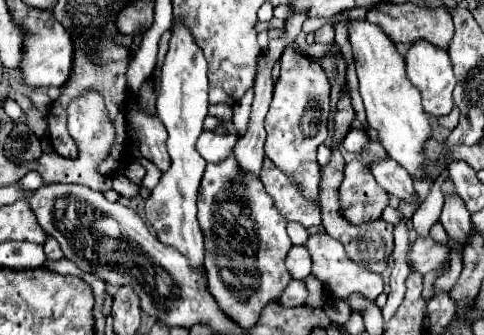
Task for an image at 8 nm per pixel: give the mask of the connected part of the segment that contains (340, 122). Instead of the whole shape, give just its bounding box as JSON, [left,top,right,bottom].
[335,94,353,142]

